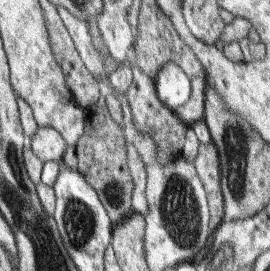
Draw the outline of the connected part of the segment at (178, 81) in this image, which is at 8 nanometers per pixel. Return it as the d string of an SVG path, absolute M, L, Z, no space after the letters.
M175 62L163 64L154 79L157 98L161 104L175 110L185 104L191 96L192 84L183 68Z

